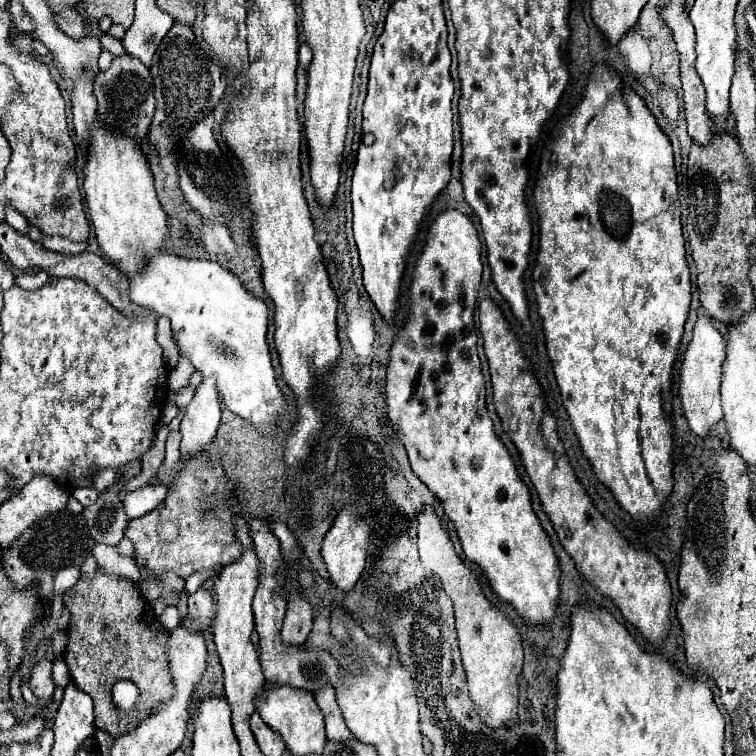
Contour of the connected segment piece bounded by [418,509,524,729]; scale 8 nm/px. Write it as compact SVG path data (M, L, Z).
M424 509L422 513L418 513L418 547L424 567L430 567L430 571L442 579L444 591L454 603L460 655L466 671L470 699L476 707L476 713L490 729L516 727L518 675L522 673L524 661L518 629L488 603L476 579L476 573L470 571L456 555L448 533L442 529L438 517L434 515L434 509Z

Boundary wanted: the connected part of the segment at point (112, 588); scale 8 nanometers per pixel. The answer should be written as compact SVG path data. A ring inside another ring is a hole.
M96 569L92 577L80 577L78 583L64 597L64 605L70 609L72 619L66 629L68 645L66 645L62 659L68 665L72 683L78 689L84 689L84 693L92 697L96 729L102 729L110 733L112 737L120 737L128 733L128 729L134 729L140 723L140 717L144 713L152 713L156 705L162 705L164 701L172 699L174 689L172 689L172 675L168 669L168 653L166 653L168 651L168 631L156 619L152 605L142 597L134 581L126 577L110 575L104 569ZM120 679L128 679L140 689L140 709L136 713L126 713L126 717L120 709L116 709L112 701L112 687Z

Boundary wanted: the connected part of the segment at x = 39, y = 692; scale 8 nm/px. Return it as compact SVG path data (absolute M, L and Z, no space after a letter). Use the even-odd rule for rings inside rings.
M40 659L30 675L28 681L32 693L40 699L50 699L54 693L54 683L52 683L52 661L48 659Z

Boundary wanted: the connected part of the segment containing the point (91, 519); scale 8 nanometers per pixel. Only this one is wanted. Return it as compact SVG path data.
M120 485L108 489L102 497L96 499L96 503L86 507L82 513L92 537L98 543L110 547L116 547L122 541L124 529L128 525L128 517L124 513L118 493L120 493Z

